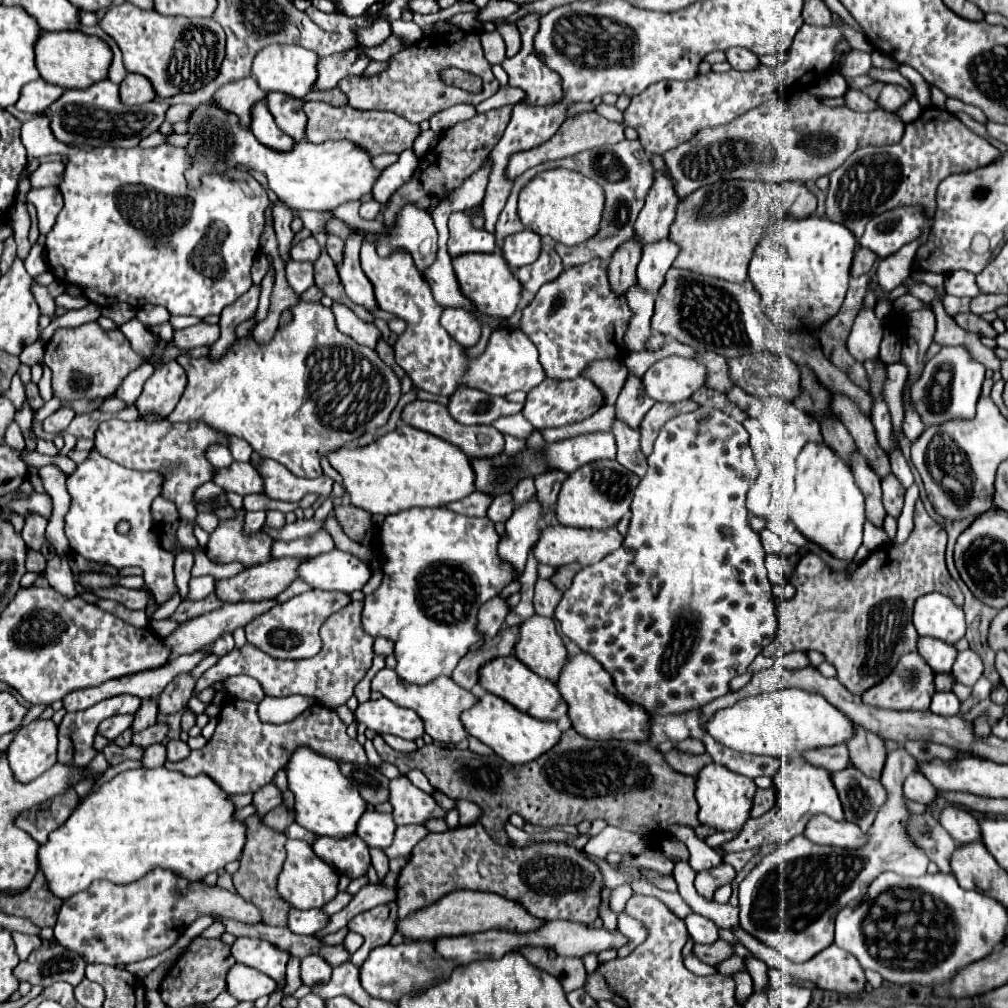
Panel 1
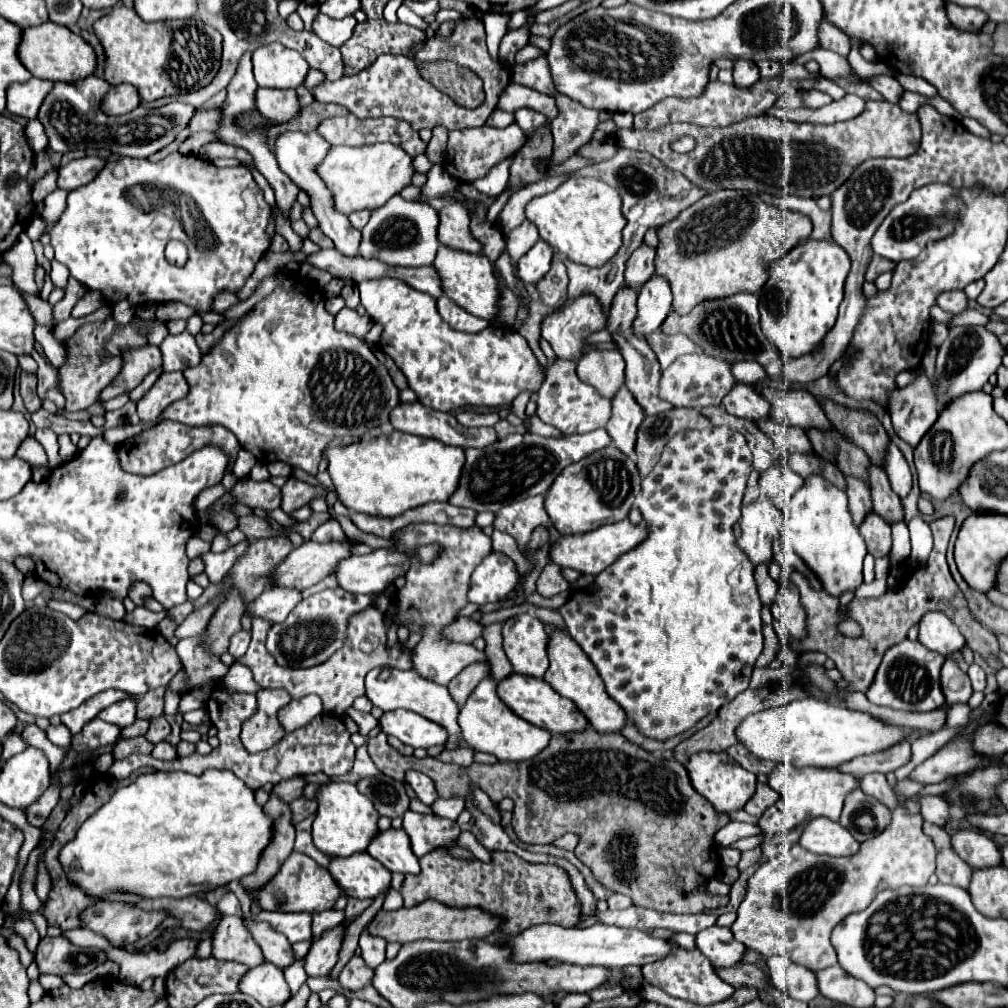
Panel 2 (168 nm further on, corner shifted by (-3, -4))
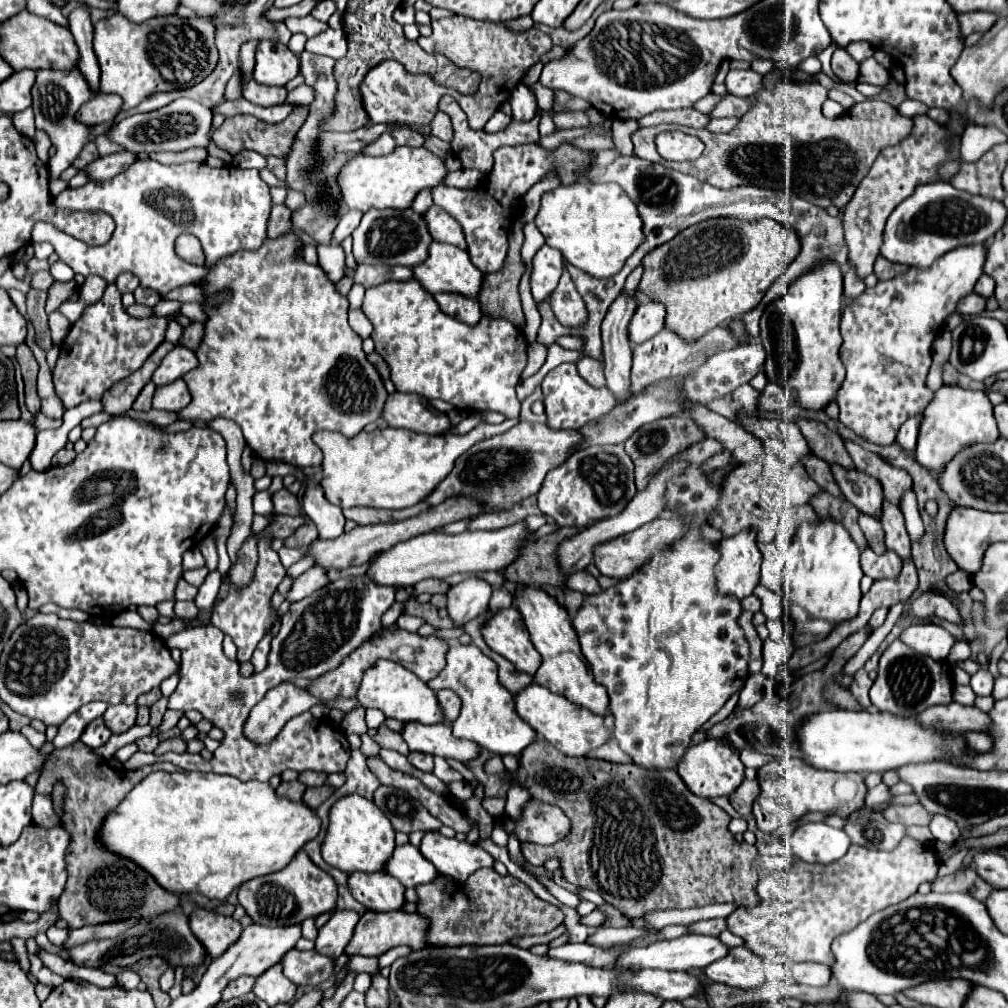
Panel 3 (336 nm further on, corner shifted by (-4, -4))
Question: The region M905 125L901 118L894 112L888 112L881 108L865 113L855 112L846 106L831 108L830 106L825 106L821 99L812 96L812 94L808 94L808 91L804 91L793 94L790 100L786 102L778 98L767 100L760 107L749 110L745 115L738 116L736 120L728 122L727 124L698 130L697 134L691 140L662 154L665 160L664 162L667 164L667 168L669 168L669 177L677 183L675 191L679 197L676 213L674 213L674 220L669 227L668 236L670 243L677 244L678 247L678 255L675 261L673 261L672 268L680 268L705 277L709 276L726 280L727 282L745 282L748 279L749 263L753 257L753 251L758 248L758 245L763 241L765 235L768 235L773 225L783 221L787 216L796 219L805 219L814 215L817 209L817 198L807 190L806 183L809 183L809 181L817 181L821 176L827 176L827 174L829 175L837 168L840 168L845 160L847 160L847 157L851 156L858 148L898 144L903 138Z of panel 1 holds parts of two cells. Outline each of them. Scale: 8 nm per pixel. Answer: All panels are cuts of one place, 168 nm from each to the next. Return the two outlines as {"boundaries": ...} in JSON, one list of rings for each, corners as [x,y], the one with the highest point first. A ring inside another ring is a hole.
{"boundaries":[[[[804,91],[793,94],[786,102],[778,98],[767,100],[760,107],[749,110],[745,115],[738,116],[736,120],[727,124],[698,130],[691,140],[668,150],[662,154],[662,157],[669,168],[669,177],[677,183],[675,191],[679,198],[687,197],[705,185],[721,184],[722,181],[727,180],[776,184],[789,181],[809,183],[840,168],[847,157],[858,148],[898,144],[903,138],[905,125],[894,112],[881,108],[865,113],[855,112],[846,106],[831,108],[825,106],[821,99]]],[[[727,180],[721,184],[710,184],[698,188],[687,197],[679,198],[674,220],[669,227],[669,241],[677,244],[678,255],[672,268],[694,272],[727,282],[745,282],[753,251],[763,241],[765,235],[776,223],[790,216],[805,219],[814,215],[817,209],[817,198],[809,190],[806,183],[789,181],[782,184],[763,183],[749,180]]]]}

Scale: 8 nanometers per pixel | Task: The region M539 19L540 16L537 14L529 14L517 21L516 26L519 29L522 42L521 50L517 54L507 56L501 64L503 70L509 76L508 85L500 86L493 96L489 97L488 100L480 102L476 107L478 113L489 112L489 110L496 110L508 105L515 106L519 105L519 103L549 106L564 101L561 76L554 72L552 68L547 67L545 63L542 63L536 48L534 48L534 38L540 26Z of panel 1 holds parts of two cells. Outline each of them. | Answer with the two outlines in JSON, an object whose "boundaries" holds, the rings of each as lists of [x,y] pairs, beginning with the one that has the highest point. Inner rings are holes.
{"boundaries":[[[[529,14],[517,21],[516,26],[519,29],[522,42],[521,50],[517,54],[507,56],[501,66],[509,76],[508,85],[521,88],[521,90],[526,92],[523,104],[549,106],[564,101],[564,93],[561,76],[557,72],[554,72],[552,68],[547,67],[545,63],[542,63],[536,48],[534,48],[534,38],[540,26],[539,19],[540,16],[537,14]]],[[[512,85],[500,86],[497,92],[488,100],[480,102],[476,109],[478,113],[489,112],[505,106],[515,106],[525,101],[526,92],[521,88],[512,87]]]]}

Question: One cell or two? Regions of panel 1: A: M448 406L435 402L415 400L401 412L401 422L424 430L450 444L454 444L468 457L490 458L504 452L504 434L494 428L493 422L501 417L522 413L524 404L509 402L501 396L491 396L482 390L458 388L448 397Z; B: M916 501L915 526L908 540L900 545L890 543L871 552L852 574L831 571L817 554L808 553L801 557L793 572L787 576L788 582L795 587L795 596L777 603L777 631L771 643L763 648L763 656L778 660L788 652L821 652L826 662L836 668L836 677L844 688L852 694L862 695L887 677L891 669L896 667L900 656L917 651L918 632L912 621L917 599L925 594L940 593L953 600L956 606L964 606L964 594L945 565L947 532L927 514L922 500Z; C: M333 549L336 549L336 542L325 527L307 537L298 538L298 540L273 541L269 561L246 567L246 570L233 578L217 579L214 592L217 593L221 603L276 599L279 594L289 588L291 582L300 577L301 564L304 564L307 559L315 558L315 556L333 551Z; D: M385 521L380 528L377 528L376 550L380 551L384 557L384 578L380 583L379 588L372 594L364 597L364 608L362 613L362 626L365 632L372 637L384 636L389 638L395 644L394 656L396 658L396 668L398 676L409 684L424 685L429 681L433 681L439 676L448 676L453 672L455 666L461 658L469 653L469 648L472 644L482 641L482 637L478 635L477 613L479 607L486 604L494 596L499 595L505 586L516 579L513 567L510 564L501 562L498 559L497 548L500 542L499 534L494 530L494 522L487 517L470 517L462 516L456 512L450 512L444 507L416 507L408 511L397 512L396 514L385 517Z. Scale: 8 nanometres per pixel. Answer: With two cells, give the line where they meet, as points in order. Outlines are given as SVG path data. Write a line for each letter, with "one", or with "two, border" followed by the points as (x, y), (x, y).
A: two, border (448, 406), (448, 413), (456, 421), (464, 424), (492, 425)
B: one
C: two, border (271, 558), (287, 555), (308, 558)
D: one

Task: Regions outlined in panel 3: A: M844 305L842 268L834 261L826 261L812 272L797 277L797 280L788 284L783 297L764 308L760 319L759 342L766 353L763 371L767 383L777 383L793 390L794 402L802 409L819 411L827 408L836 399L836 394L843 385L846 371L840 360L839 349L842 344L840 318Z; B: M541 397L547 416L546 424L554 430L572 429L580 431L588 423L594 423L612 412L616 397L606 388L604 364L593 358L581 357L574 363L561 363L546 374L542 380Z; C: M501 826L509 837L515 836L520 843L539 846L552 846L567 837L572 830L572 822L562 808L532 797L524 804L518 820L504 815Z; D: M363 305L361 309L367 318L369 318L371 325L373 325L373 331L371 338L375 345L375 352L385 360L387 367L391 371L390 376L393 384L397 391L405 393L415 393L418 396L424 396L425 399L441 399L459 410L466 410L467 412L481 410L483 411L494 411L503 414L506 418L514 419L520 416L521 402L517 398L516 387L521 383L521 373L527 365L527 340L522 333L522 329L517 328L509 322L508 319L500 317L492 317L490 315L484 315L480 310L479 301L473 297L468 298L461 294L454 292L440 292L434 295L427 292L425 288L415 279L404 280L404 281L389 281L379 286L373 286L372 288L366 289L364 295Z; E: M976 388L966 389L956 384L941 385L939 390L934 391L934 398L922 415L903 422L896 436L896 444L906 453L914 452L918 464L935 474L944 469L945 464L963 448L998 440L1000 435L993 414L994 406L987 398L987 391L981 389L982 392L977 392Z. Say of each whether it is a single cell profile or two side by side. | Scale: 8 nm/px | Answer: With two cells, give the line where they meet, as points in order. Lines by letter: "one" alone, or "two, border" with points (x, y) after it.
A: one
B: two, border (574, 362), (578, 373), (589, 384), (595, 387), (605, 386)
C: one
D: two, border (434, 295), (434, 300), (446, 314), (456, 316), (466, 323), (475, 323), (483, 314)
E: two, border (922, 415), (918, 433), (914, 451)

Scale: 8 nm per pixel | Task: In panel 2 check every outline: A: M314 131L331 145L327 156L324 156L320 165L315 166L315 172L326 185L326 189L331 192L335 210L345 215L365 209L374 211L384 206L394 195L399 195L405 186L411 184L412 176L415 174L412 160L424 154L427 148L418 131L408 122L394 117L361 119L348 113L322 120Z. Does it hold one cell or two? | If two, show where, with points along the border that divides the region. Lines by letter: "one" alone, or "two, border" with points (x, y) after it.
A: two, border (331, 145), (363, 146), (368, 143), (387, 141), (401, 147), (412, 159)

